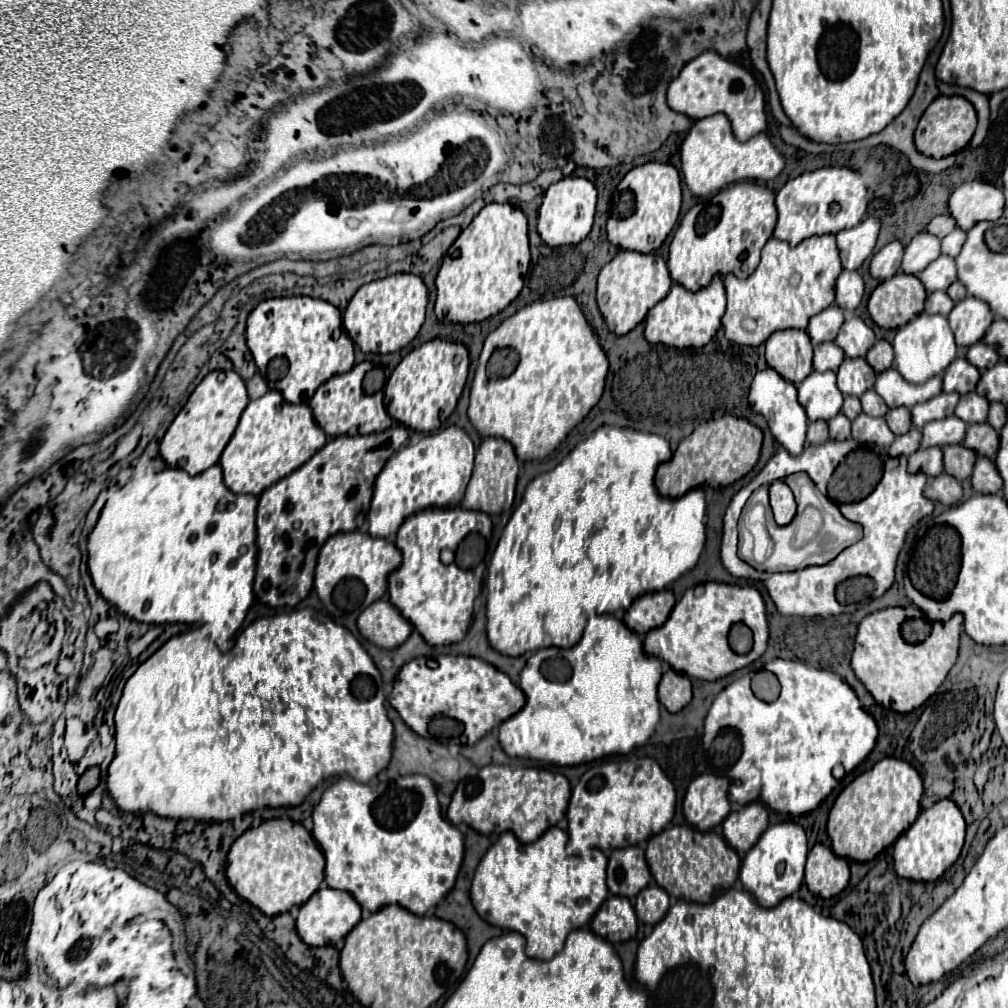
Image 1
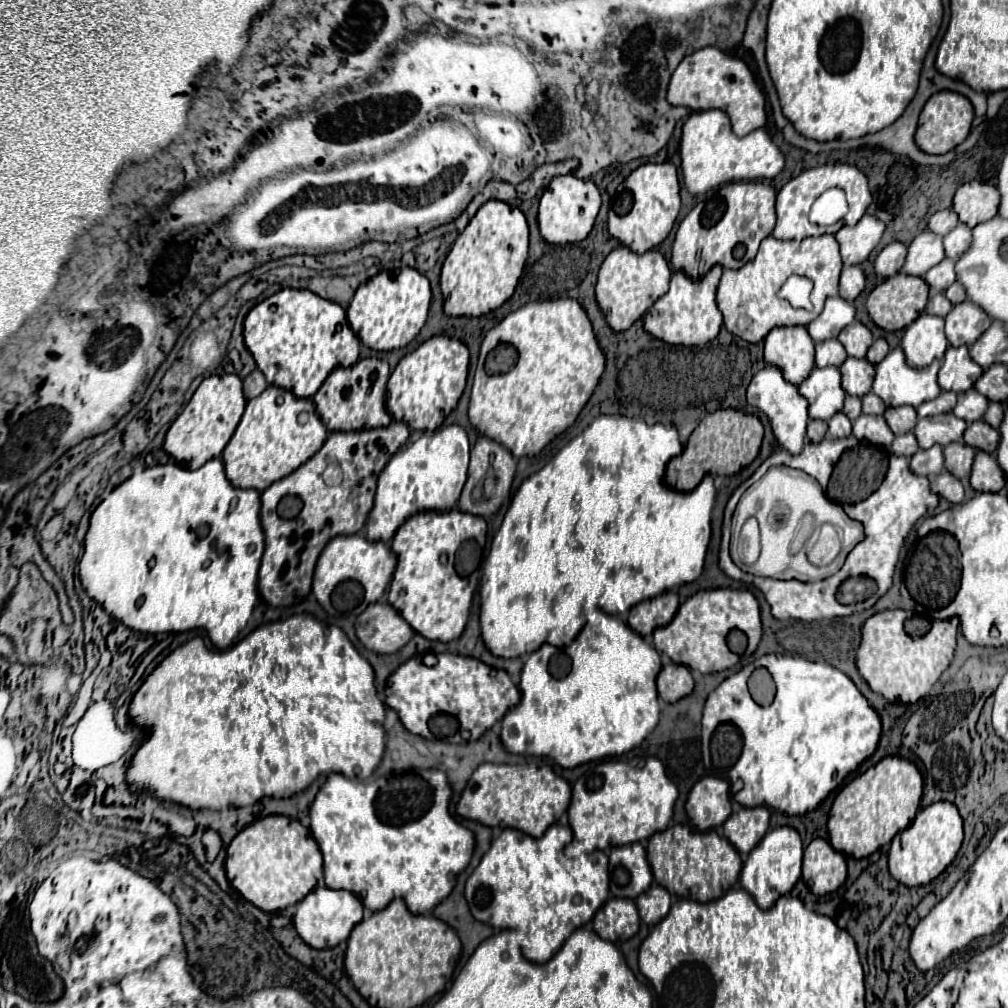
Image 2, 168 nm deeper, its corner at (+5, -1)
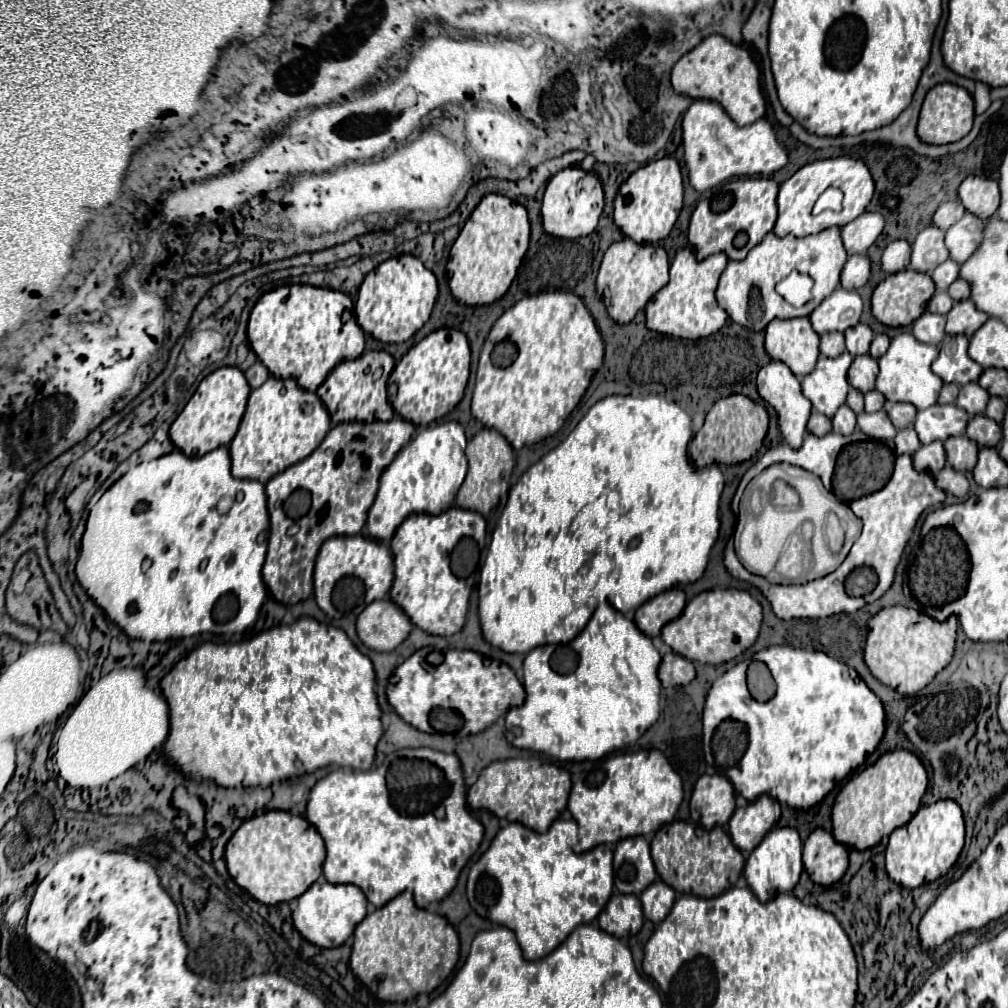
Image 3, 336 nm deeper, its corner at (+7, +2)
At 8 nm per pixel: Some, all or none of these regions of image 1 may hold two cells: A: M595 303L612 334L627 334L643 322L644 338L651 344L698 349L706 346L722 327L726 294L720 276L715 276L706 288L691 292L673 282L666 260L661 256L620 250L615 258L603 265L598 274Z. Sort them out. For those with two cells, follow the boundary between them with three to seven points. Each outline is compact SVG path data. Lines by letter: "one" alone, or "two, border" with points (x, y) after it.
A: two, border (674, 283), (667, 293), (646, 314), (643, 321)

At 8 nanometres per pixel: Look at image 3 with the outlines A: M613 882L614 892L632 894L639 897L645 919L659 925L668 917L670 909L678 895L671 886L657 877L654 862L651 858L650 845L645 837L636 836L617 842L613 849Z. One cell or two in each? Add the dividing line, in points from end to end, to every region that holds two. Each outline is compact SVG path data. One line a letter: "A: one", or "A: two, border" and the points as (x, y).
A: two, border (657, 878), (646, 887), (638, 896)

